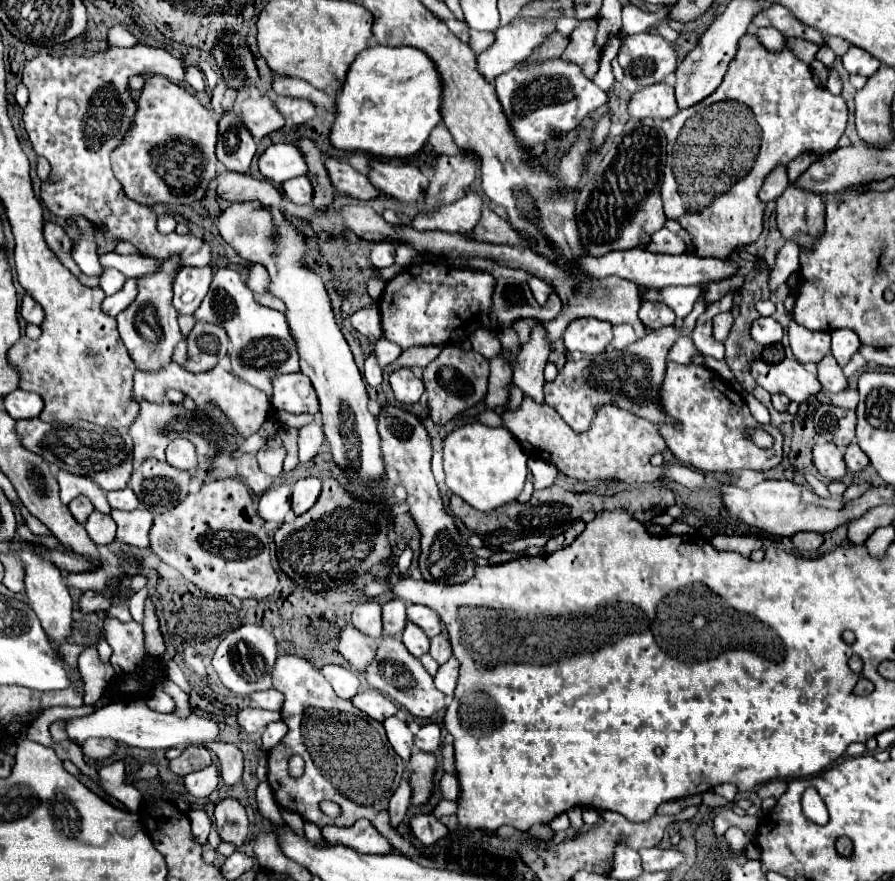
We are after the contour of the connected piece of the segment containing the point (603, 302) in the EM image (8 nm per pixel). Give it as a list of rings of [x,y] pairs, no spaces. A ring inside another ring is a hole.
[[[605,278],[605,280],[595,282],[595,286],[591,286],[589,282],[585,282],[585,284],[579,288],[577,294],[571,292],[573,284],[567,284],[567,282],[553,282],[553,280],[549,280],[549,284],[553,284],[553,288],[557,290],[557,296],[563,300],[565,308],[563,308],[563,312],[561,312],[555,320],[541,321],[536,318],[517,320],[517,322],[513,324],[513,328],[517,330],[517,334],[519,334],[519,338],[521,338],[521,344],[527,342],[529,332],[531,332],[531,326],[535,326],[535,324],[543,324],[543,326],[547,328],[549,340],[555,342],[555,340],[563,334],[563,330],[569,326],[571,320],[583,318],[583,316],[593,316],[593,318],[599,318],[599,320],[607,320],[607,322],[611,322],[611,324],[623,324],[623,322],[625,322],[625,324],[631,324],[631,326],[635,328],[635,334],[637,334],[639,338],[643,338],[643,336],[655,332],[655,330],[651,330],[649,326],[643,326],[643,322],[639,320],[639,316],[637,316],[639,306],[641,306],[639,290],[637,290],[637,286],[635,286],[633,282],[629,282],[629,280],[623,280],[623,278]],[[601,286],[603,286],[603,294],[601,294]]]

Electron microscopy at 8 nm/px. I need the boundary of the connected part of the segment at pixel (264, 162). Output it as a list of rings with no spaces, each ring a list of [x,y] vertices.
[[[271,144],[259,156],[257,164],[259,164],[259,172],[275,184],[283,184],[289,178],[307,174],[305,160],[293,144]]]

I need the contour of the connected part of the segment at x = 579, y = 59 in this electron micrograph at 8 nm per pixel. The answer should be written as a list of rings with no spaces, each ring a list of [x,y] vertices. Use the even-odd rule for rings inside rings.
[[[581,20],[579,26],[569,36],[569,46],[561,54],[567,62],[575,62],[587,78],[593,78],[599,70],[603,48],[595,44],[599,30],[599,22],[595,20]]]

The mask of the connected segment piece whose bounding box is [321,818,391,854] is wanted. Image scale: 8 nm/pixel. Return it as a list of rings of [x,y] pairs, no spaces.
[[[357,820],[351,828],[335,828],[325,826],[323,836],[329,842],[339,842],[343,846],[351,846],[353,850],[359,850],[361,854],[387,854],[391,850],[391,844],[383,834],[379,834],[369,820]]]

